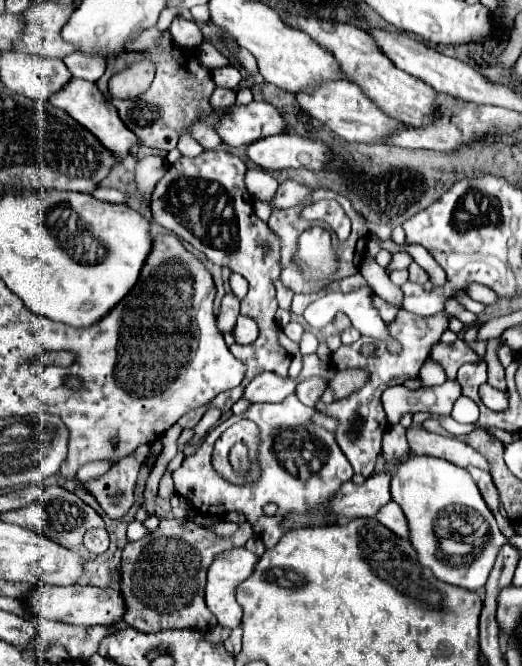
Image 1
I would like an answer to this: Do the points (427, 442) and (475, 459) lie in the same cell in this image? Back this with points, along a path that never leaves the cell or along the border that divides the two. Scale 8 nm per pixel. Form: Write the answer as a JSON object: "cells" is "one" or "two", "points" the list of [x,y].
{"cells":"one","points":[[451,449]]}

